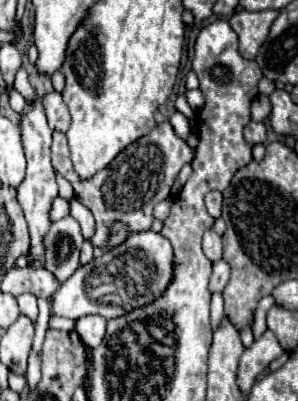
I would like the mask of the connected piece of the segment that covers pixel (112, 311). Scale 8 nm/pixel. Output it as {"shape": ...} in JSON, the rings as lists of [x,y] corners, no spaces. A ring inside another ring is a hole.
{"shape":[[[152,230],[130,234],[122,244],[80,266],[54,294],[52,312],[62,318],[78,320],[88,314],[100,314],[106,320],[120,318],[126,312],[156,302],[174,278],[174,248],[168,238]]]}

